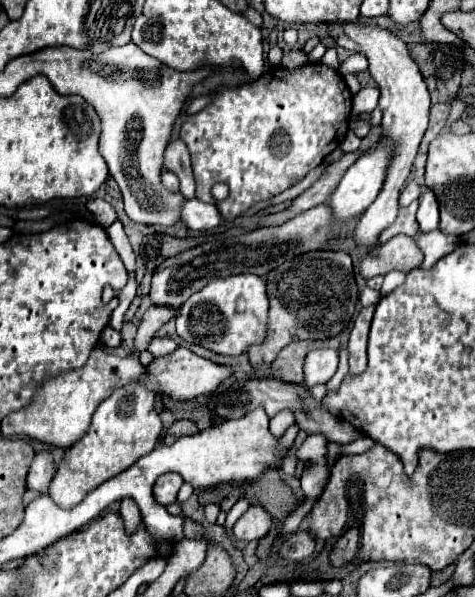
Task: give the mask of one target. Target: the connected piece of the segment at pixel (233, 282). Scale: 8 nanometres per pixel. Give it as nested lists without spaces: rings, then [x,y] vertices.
[[[236,274],[212,280],[202,290],[194,292],[176,314],[176,332],[186,342],[200,344],[218,354],[238,356],[246,352],[250,344],[256,344],[260,338],[264,338],[266,316],[268,296],[264,280],[256,274]]]

